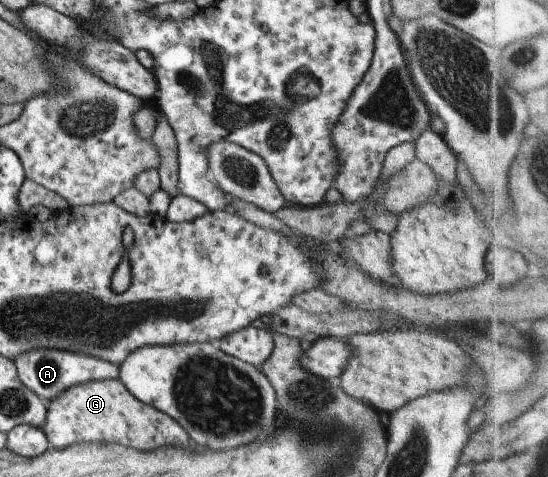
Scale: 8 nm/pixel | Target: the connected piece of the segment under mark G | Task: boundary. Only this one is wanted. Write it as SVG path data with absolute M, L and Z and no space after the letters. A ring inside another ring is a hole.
M93 380L67 388L63 394L47 402L47 418L44 428L47 442L55 448L65 448L75 442L121 442L137 450L155 450L163 444L189 446L185 430L153 406L143 404L117 380Z

